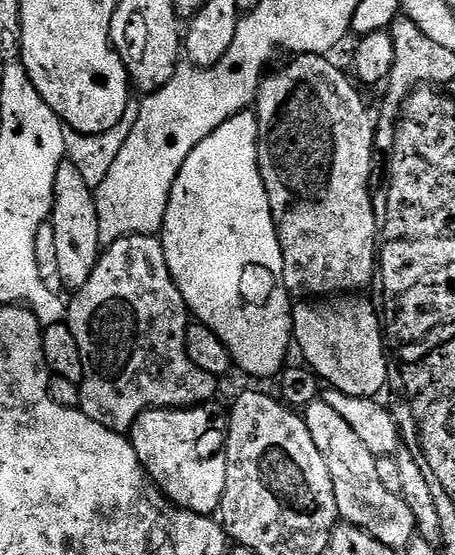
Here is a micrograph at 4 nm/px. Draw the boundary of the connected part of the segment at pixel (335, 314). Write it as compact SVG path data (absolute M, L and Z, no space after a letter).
M344 296L339 300L300 300L292 307L292 337L304 353L303 361L320 375L331 389L355 398L379 395L384 386L384 366L376 351L376 338L360 326L356 318L364 314L360 296Z

